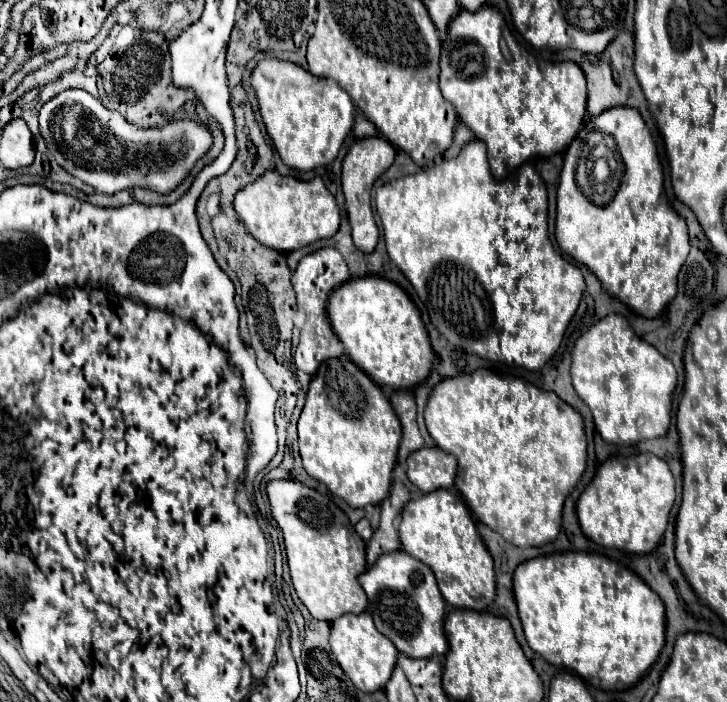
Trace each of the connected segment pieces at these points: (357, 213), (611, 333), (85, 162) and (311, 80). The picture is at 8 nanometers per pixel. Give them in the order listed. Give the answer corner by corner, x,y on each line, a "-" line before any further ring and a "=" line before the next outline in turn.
372,136
372,138
362,138
362,140
354,142
342,162
342,190
346,196
346,212
350,218
354,244
362,252
372,252
378,242
378,226
372,216
370,190
372,190
372,184
376,182
376,178
392,164
394,154
396,154
394,146
384,136
=
610,314
592,324
574,344
570,376
576,394
590,408
596,430
610,444
636,444
640,440
660,438
670,426
672,390
676,386
676,370
668,358
664,358
652,344
638,338
628,320
620,314
=
64,90
56,96
52,96
44,106
40,108
40,120
52,120
52,148
50,154
54,160
70,172
74,178
80,178
84,184
92,186
96,192
104,194
114,194
124,188
134,188
134,186
144,186
158,190
162,194
174,190
188,170
194,166
194,162
210,148
212,136
206,128
202,128
196,122
180,120
180,122
170,122
164,128
150,128
150,130
140,130
134,124
128,124
118,112
106,110
100,100
90,96
84,90
=
264,58
252,70
250,86
256,94
266,132
286,166
308,172
330,164
338,156
354,124
354,104
334,80
318,78
294,62

